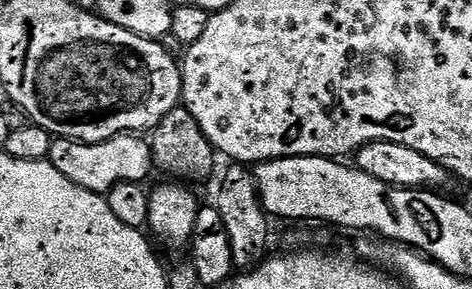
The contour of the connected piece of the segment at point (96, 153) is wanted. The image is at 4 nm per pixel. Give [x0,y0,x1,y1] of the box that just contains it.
[48,133,155,193]

